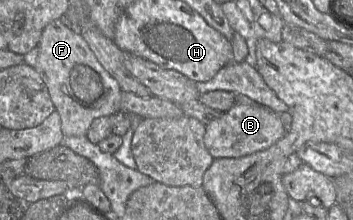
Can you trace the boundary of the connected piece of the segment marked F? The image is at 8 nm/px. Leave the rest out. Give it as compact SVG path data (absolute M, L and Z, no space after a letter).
M60 19L54 20L44 28L38 47L40 51L34 69L43 79L55 110L60 115L61 131L64 136L86 136L95 119L110 117L121 111L122 90L118 82L99 63L77 30L67 27Z

